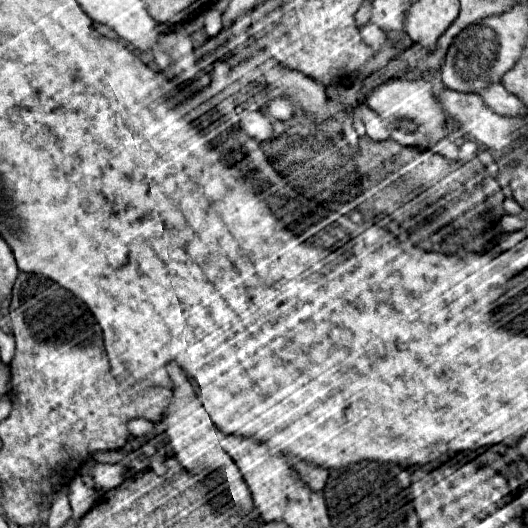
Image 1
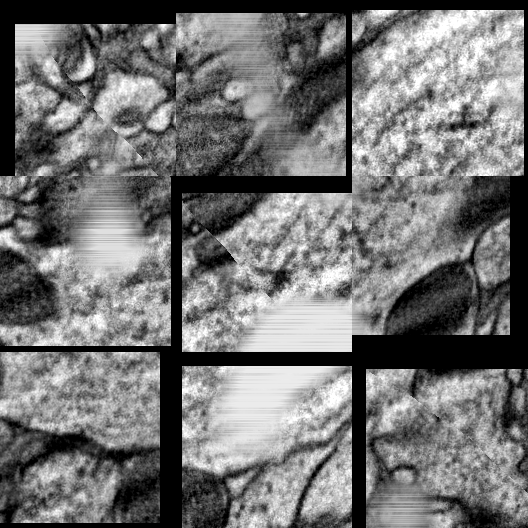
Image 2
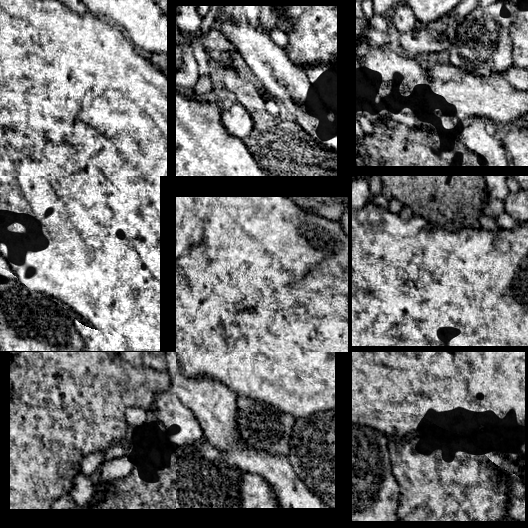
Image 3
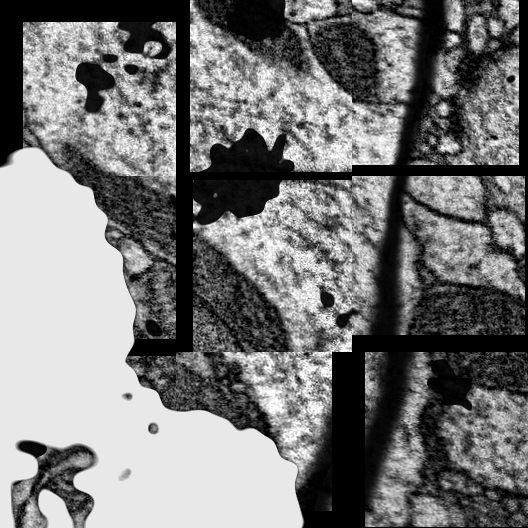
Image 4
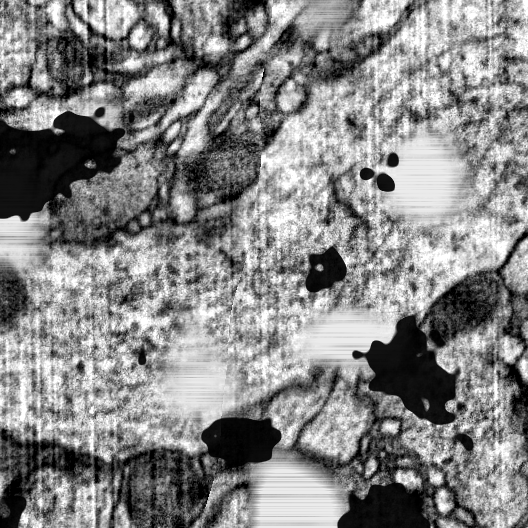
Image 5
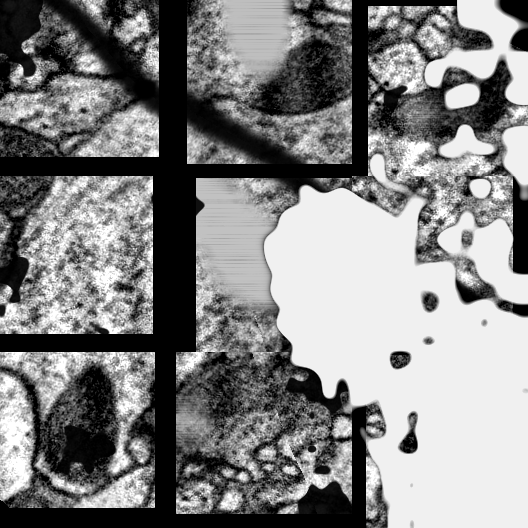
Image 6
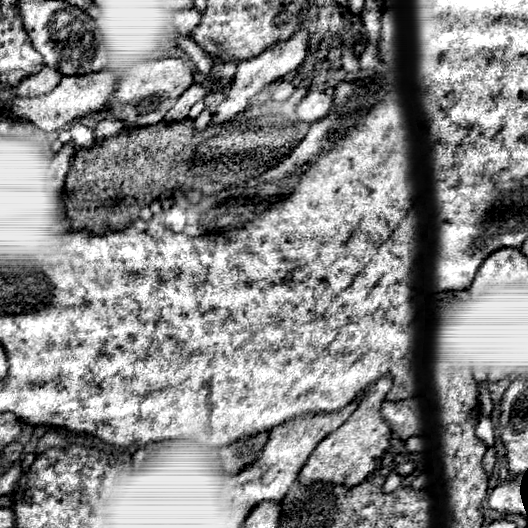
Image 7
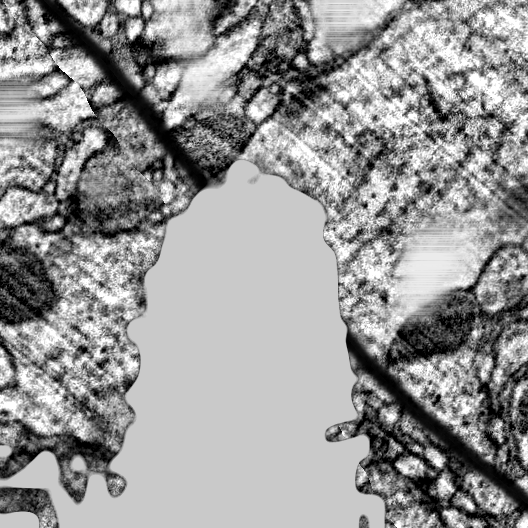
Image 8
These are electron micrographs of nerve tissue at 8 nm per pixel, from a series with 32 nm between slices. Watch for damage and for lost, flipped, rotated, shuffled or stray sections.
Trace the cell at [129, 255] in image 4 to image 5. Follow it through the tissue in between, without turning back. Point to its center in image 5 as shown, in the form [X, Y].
[291, 98]

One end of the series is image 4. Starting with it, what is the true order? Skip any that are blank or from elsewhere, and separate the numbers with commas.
4, 6, 2, 1, 7, 8, 3, 5

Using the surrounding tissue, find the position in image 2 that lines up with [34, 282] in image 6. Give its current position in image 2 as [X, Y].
[83, 410]

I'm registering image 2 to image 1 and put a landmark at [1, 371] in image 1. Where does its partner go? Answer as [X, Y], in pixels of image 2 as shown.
[520, 394]

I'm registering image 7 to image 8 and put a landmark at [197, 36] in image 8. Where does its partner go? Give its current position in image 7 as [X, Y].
[255, 31]

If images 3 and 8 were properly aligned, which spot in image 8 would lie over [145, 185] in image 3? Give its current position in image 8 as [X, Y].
[354, 178]

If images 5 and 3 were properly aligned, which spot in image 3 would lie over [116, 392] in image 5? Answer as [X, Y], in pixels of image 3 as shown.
[419, 377]

